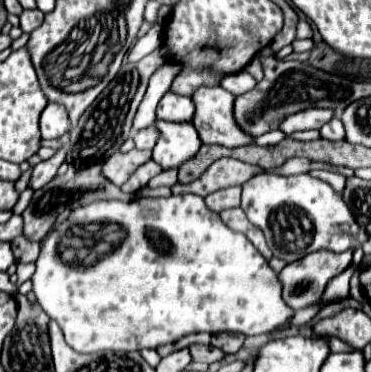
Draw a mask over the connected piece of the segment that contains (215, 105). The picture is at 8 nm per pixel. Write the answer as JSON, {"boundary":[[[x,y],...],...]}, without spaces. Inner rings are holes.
{"boundary":[[[198,87],[192,95],[194,101],[194,119],[202,143],[206,145],[224,145],[224,147],[240,147],[248,145],[254,139],[246,135],[232,117],[234,95],[226,89],[218,87]]]}

